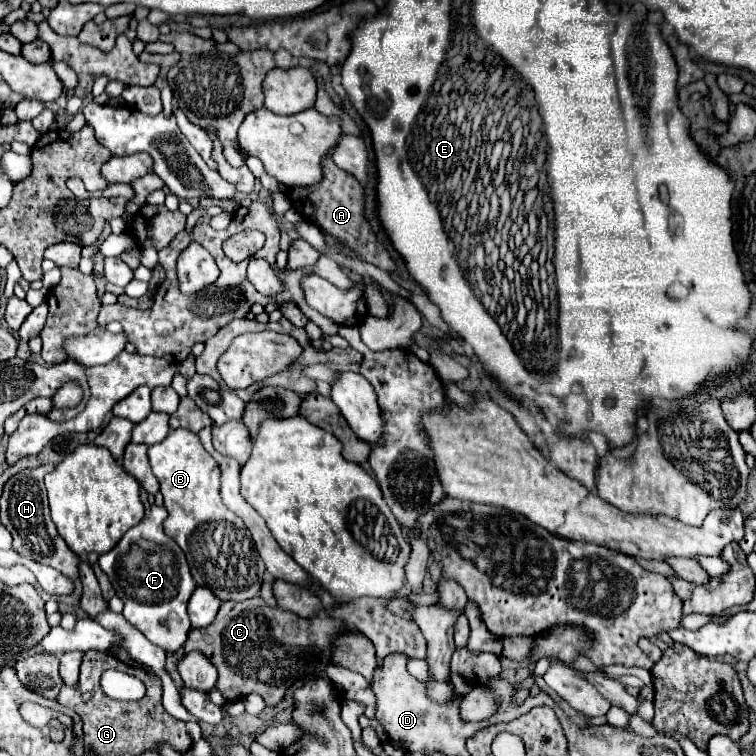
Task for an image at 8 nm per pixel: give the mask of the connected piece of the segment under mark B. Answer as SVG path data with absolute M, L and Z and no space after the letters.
M172 430L168 438L164 438L160 444L154 444L148 448L150 466L154 470L154 476L160 482L160 492L164 496L164 508L168 510L168 518L164 520L164 532L176 540L176 544L186 554L186 560L190 564L192 578L198 586L204 586L212 590L222 602L234 600L242 602L248 598L254 598L262 586L264 576L264 562L258 556L258 550L254 548L254 542L240 518L232 514L220 500L220 470L216 466L216 460L204 450L198 436L190 430Z

